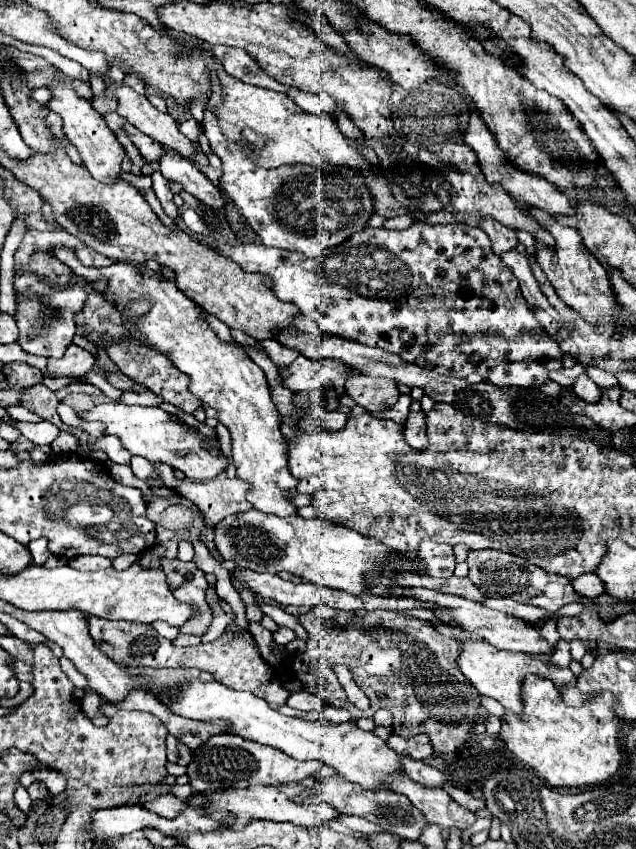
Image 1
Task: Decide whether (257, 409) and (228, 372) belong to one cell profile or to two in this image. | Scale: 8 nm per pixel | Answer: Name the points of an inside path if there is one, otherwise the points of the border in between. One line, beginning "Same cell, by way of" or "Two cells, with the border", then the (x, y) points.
Same cell, by way of (260, 406)

